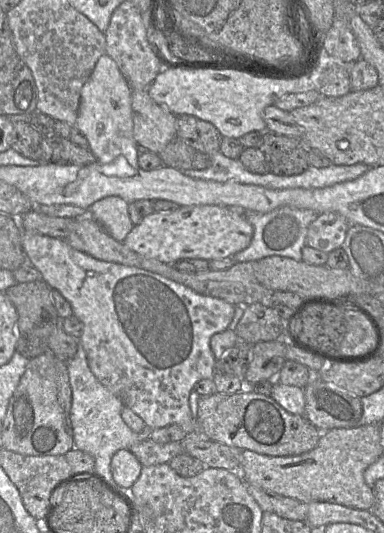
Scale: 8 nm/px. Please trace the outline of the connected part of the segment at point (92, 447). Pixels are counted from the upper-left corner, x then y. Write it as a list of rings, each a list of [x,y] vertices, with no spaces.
[[[80,342],[76,354],[67,361],[67,369],[72,390],[70,422],[74,446],[93,456],[95,466],[92,473],[106,481],[118,493],[125,496],[136,509],[129,492],[117,486],[114,481],[111,472],[111,459],[118,450],[129,449],[137,441],[149,438],[151,429],[146,429],[145,426],[141,433],[136,434],[128,427],[121,416],[124,407],[123,402],[95,377],[89,367],[85,350],[80,345]]]

